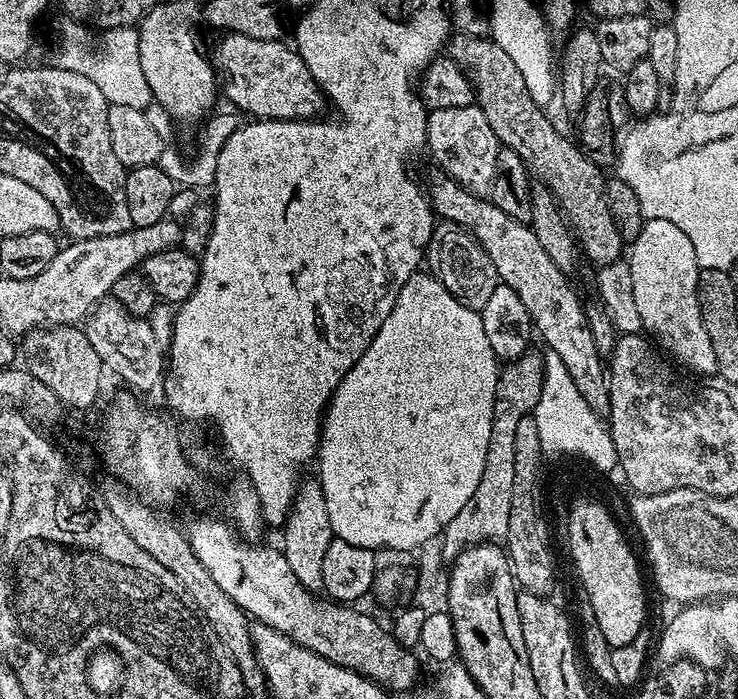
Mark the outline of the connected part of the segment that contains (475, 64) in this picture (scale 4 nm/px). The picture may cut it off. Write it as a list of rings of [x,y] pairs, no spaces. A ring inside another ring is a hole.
[[[453,35],[450,40],[451,48],[451,59],[468,73],[468,78],[474,85],[475,99],[482,114],[486,114],[486,122],[490,122],[490,130],[494,130],[503,147],[521,156],[522,163],[534,173],[535,179],[546,182],[546,186],[556,197],[556,203],[560,205],[587,259],[589,256],[598,266],[612,264],[621,259],[626,252],[626,242],[610,214],[606,179],[604,180],[603,174],[600,173],[599,166],[592,161],[595,159],[585,155],[575,143],[567,144],[560,137],[559,130],[552,125],[551,118],[547,116],[549,113],[538,107],[534,98],[530,98],[530,90],[526,90],[526,82],[522,79],[518,66],[514,66],[514,58],[510,58],[510,54],[506,54],[506,50],[502,50],[502,46],[498,46],[495,40],[482,36]]]

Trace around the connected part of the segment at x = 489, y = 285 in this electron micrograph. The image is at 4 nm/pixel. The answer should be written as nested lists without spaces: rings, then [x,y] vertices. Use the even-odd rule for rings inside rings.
[[[439,221],[435,225],[432,240],[426,249],[426,258],[434,268],[432,270],[437,279],[446,286],[447,292],[471,308],[482,310],[500,283],[497,270],[480,241],[456,223]]]

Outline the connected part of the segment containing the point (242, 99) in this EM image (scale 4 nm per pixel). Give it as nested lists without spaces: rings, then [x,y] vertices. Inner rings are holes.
[[[225,31],[216,48],[214,64],[218,69],[218,84],[222,89],[222,96],[229,100],[233,109],[247,114],[249,117],[262,120],[310,120],[313,119],[316,103],[322,100],[319,84],[313,80],[308,61],[295,47],[283,44],[283,39],[259,40],[246,34]]]

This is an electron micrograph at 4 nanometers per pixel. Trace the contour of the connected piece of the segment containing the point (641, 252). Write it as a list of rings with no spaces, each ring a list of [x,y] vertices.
[[[665,219],[647,220],[638,238],[631,243],[628,263],[631,266],[634,302],[641,326],[650,332],[648,334],[651,337],[660,338],[661,344],[680,363],[694,371],[691,373],[704,374],[706,378],[714,376],[717,373],[717,358],[710,334],[702,322],[697,298],[700,267],[690,238],[674,222]]]

